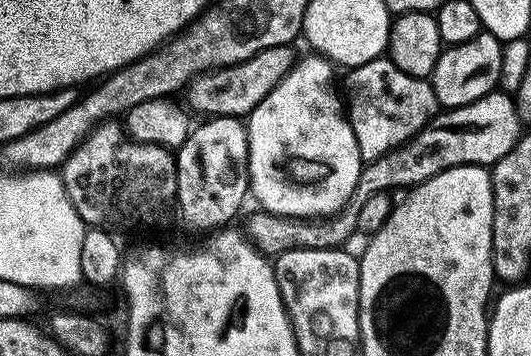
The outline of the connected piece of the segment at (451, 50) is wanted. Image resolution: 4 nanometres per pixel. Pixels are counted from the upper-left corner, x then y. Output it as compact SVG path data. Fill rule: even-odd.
M485 32L472 36L472 40L464 40L464 44L446 46L438 55L434 72L428 79L439 107L470 105L494 92L500 82L503 47L495 34Z

